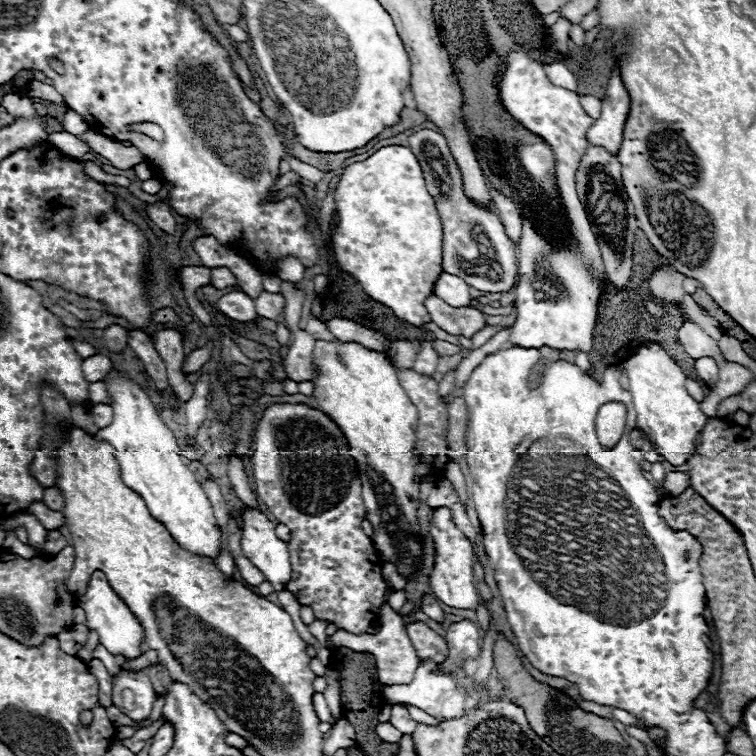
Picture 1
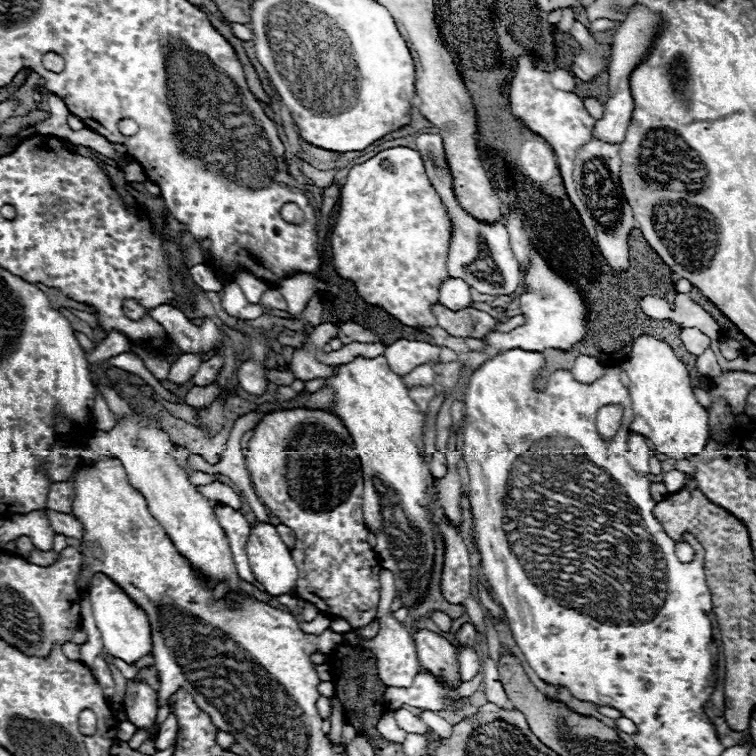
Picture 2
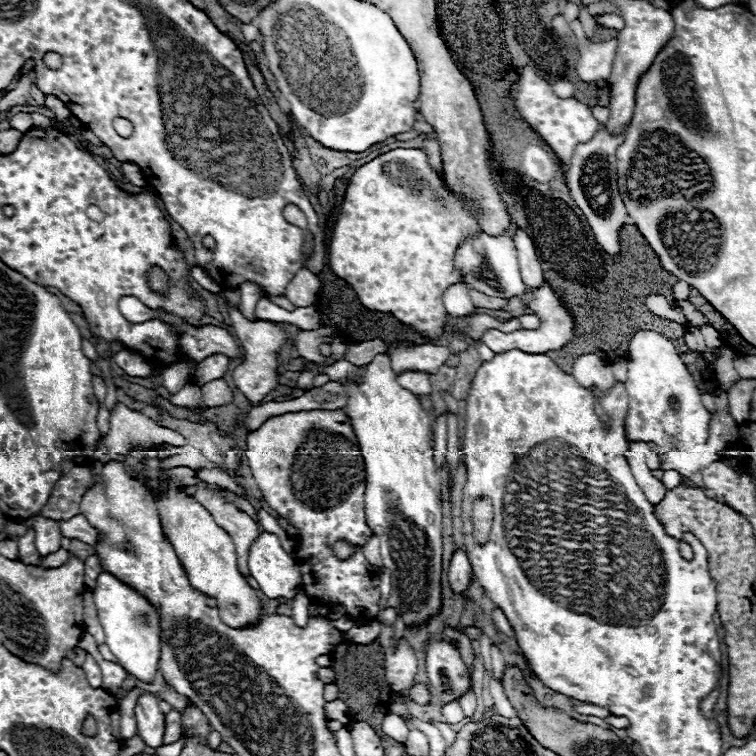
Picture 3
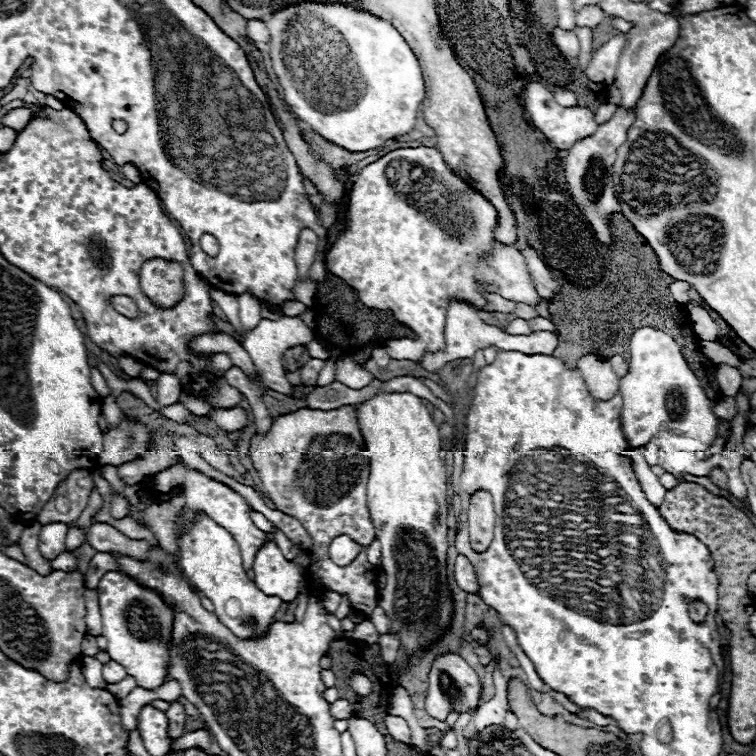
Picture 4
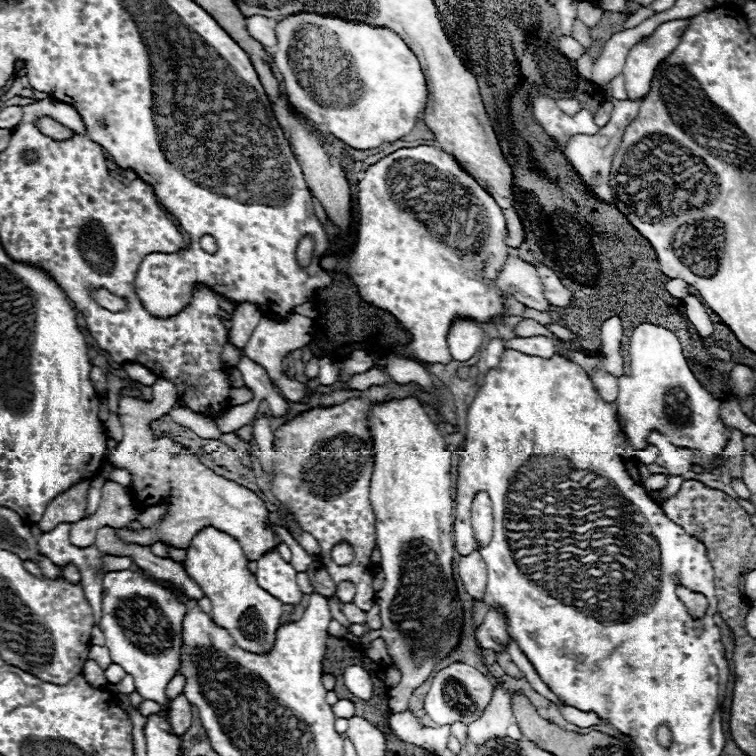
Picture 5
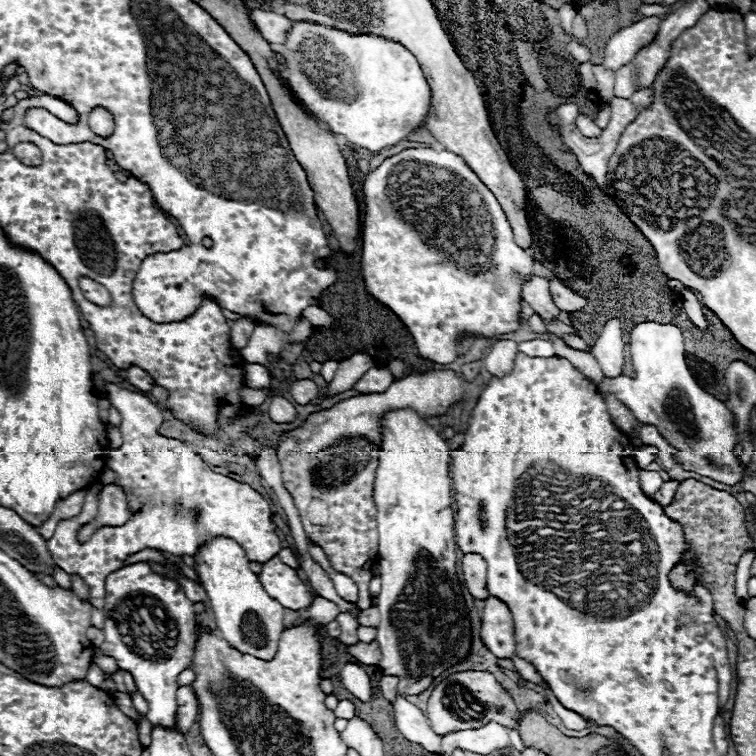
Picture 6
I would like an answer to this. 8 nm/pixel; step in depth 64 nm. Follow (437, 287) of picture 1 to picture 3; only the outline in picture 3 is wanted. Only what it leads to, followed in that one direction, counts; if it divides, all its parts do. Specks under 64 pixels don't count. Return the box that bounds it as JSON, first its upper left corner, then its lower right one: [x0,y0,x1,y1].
[442,282,476,316]

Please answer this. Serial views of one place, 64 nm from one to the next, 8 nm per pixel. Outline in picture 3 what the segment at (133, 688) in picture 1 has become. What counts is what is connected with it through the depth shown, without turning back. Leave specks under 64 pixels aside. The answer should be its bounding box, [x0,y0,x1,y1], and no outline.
[134,692,164,748]

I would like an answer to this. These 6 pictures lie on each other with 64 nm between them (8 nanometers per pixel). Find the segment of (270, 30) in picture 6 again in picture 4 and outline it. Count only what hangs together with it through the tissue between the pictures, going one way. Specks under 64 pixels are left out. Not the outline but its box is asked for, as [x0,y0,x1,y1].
[246,20,270,42]

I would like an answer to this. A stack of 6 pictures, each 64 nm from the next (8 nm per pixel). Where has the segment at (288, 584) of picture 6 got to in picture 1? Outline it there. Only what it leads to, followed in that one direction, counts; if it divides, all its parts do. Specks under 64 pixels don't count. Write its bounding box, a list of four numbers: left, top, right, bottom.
[240,506,292,592]

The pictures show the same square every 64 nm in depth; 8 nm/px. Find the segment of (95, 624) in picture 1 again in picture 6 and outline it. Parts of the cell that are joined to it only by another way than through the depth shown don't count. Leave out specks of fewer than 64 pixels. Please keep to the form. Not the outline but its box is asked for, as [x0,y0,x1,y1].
[100,562,196,728]

